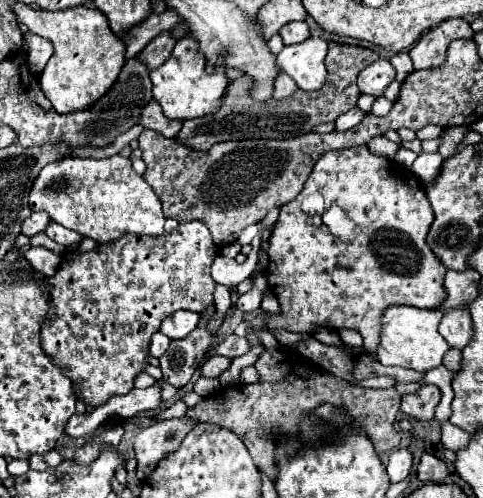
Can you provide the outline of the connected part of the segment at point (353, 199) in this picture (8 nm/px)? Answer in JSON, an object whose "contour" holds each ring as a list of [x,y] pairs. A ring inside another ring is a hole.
{"contour":[[[365,144],[327,152],[313,166],[301,194],[281,206],[279,218],[269,236],[269,264],[265,268],[265,278],[269,282],[269,292],[273,292],[279,302],[281,312],[271,314],[259,308],[245,312],[243,320],[253,322],[255,318],[263,318],[267,330],[307,334],[317,328],[351,328],[363,336],[363,348],[373,352],[373,348],[381,342],[381,316],[385,308],[395,304],[441,308],[445,302],[443,278],[447,268],[433,256],[433,250],[427,244],[431,224],[433,208],[419,178],[409,168],[373,154]],[[316,200],[321,200],[321,210],[313,212],[312,205]]]}

